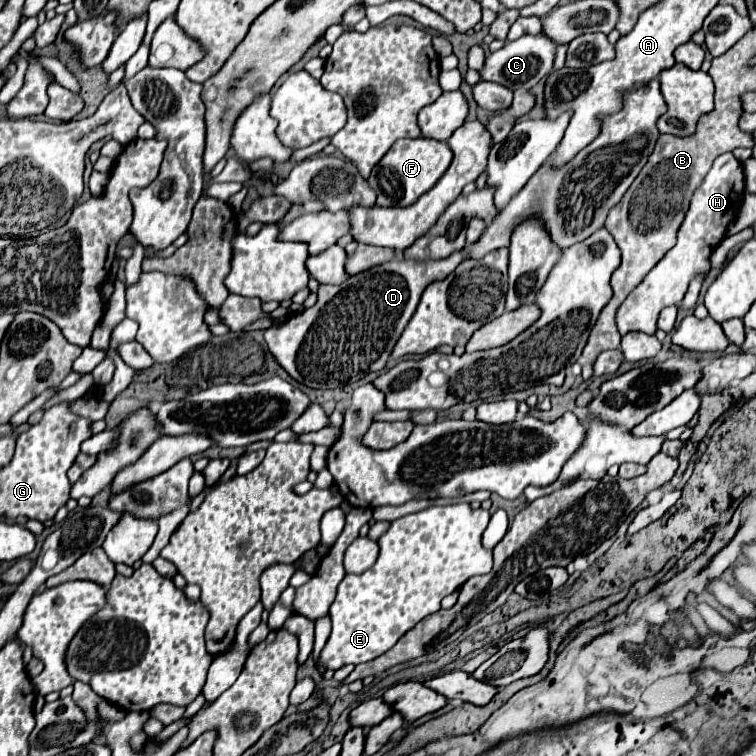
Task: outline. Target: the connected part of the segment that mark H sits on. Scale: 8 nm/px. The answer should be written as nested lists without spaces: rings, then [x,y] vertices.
[[[721,154],[715,158],[713,168],[705,176],[703,184],[695,190],[691,198],[691,206],[685,214],[685,220],[677,232],[677,244],[657,262],[657,266],[651,268],[647,278],[625,298],[625,302],[617,310],[617,328],[621,336],[625,336],[631,330],[639,330],[645,334],[655,334],[657,330],[657,316],[659,310],[665,306],[679,304],[687,292],[689,282],[699,276],[707,274],[711,270],[711,252],[719,246],[719,242],[727,236],[729,226],[737,218],[745,198],[745,176],[743,176],[743,164],[731,154]]]

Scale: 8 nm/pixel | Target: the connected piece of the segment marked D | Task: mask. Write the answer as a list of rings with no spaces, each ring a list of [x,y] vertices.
[[[453,252],[449,258],[439,260],[427,260],[427,262],[415,262],[405,258],[389,260],[381,266],[373,266],[373,270],[365,270],[361,274],[349,276],[345,282],[337,286],[319,286],[319,300],[313,308],[303,310],[297,316],[289,316],[287,322],[281,328],[267,328],[265,340],[269,346],[269,352],[277,358],[277,362],[301,384],[307,384],[309,388],[339,388],[349,382],[361,380],[369,372],[379,372],[387,366],[387,360],[391,356],[393,346],[397,344],[403,328],[411,320],[419,298],[423,290],[439,276],[445,278],[451,274],[459,262],[465,260],[463,252]]]

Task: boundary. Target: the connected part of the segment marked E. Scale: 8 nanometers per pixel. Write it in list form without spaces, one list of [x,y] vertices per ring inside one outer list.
[[[451,504],[451,506],[431,506],[421,512],[403,516],[391,522],[389,530],[377,540],[379,558],[363,574],[347,574],[337,590],[337,598],[331,604],[333,632],[319,654],[319,664],[325,670],[339,670],[345,664],[361,664],[375,660],[385,654],[409,628],[421,622],[425,616],[439,610],[441,600],[455,592],[471,576],[487,574],[493,566],[491,552],[481,546],[481,534],[489,524],[487,510],[471,510],[469,504]]]

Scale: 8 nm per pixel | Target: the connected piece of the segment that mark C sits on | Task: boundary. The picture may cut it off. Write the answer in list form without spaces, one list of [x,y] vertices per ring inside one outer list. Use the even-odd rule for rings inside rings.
[[[525,34],[513,42],[505,42],[505,46],[487,56],[485,66],[481,70],[481,78],[489,82],[503,84],[511,90],[531,90],[541,78],[545,78],[553,70],[553,60],[557,52],[557,42],[539,34]]]

